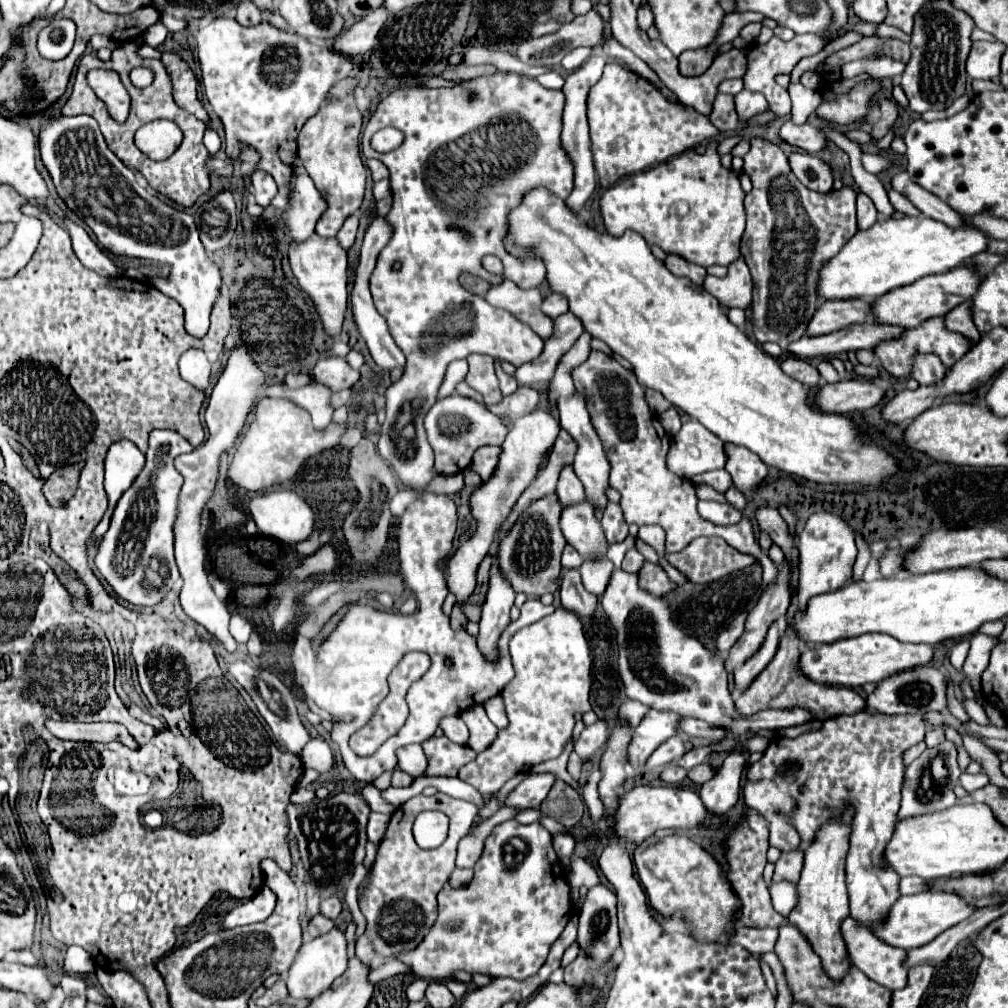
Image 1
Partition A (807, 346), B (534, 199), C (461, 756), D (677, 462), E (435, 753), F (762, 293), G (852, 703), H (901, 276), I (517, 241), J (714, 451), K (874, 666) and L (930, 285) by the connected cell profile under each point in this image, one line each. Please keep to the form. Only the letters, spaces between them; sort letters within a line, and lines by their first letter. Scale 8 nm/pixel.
A
B I
C E
D J
F
G
H
K
L

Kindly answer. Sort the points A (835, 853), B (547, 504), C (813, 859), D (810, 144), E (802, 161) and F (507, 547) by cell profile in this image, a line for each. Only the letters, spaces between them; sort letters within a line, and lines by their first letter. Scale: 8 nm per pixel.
A C
B F
D
E

